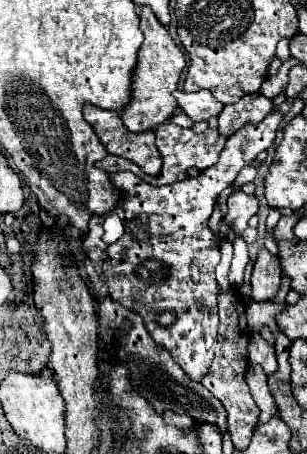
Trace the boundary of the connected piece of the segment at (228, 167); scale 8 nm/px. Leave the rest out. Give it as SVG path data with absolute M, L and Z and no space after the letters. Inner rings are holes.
M273 109L265 123L249 125L245 131L233 135L233 139L227 139L219 161L201 171L199 177L187 177L173 185L159 187L145 183L131 171L113 173L113 183L123 191L123 199L113 213L121 217L125 233L119 241L105 243L99 233L103 217L93 215L89 223L91 233L83 239L83 249L99 279L109 287L109 297L141 315L155 343L171 351L173 359L193 381L201 381L209 371L217 337L213 323L219 319L215 267L221 255L219 249L213 247L213 233L207 221L219 193L235 181L245 165L271 147L281 119L283 113ZM161 265L165 267L165 279L159 277Z

